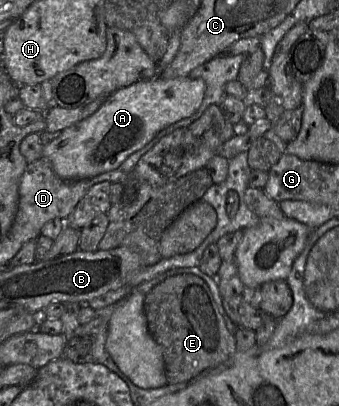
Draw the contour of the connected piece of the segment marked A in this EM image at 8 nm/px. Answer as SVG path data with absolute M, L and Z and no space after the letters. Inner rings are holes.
M188 76L173 79L154 77L121 88L110 95L91 116L65 128L56 139L44 145L43 157L51 162L56 175L64 180L92 178L116 170L130 155L142 149L161 130L192 116L200 107L204 93L204 81L191 79Z

